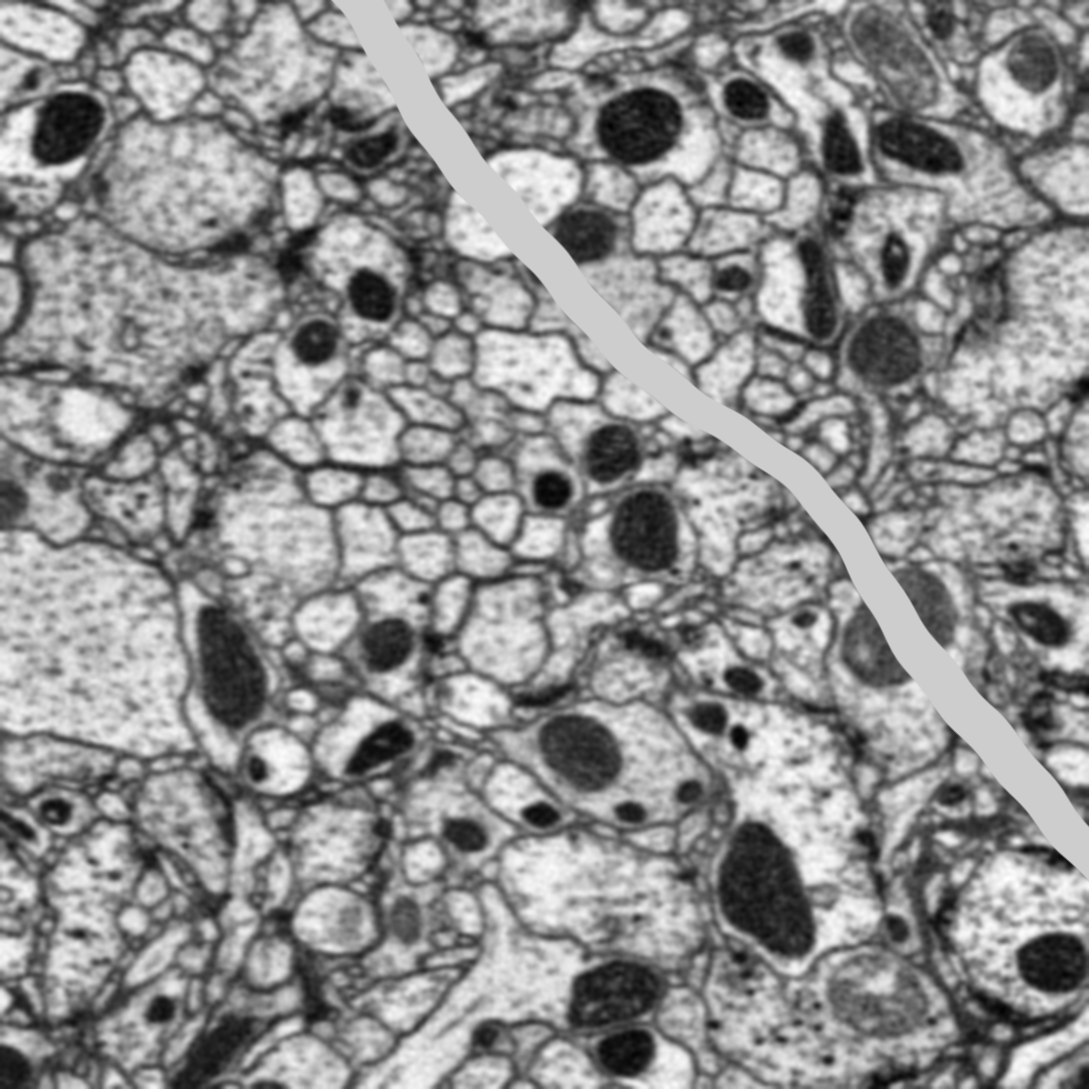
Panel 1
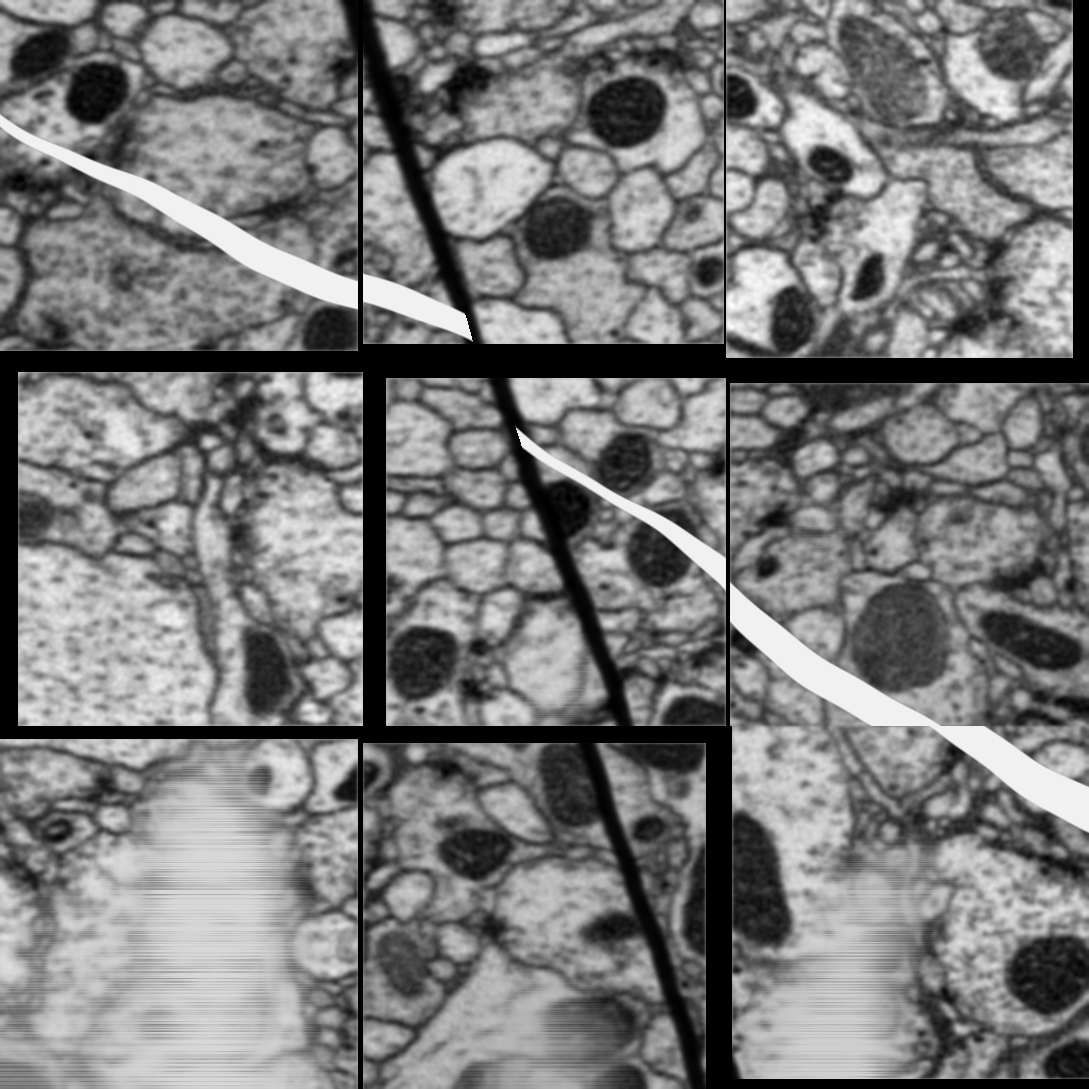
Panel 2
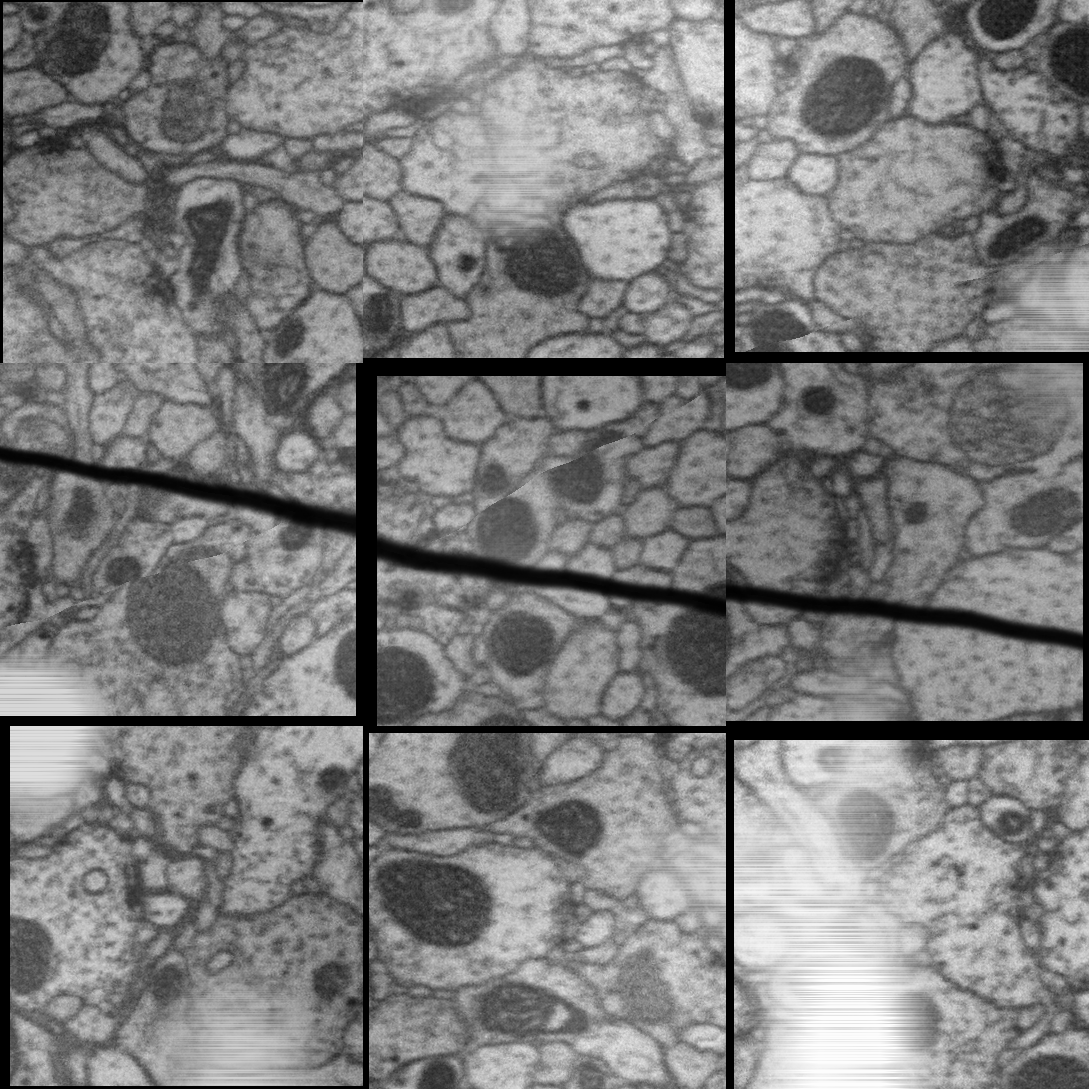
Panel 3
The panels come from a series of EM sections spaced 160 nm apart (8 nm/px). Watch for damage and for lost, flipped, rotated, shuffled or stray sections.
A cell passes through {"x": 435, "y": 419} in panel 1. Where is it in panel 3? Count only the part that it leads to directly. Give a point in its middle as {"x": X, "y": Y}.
{"x": 686, "y": 415}

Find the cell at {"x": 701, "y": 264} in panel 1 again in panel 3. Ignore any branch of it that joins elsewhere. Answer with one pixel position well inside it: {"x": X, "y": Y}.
{"x": 417, "y": 312}

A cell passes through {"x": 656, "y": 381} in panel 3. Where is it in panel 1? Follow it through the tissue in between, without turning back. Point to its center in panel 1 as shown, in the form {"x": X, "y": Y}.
{"x": 453, "y": 358}

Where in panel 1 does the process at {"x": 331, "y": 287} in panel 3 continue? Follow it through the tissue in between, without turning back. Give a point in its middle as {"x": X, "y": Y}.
{"x": 802, "y": 202}

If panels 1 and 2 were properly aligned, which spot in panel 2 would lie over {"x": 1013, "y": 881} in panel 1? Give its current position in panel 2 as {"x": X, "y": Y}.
{"x": 1010, "y": 883}

